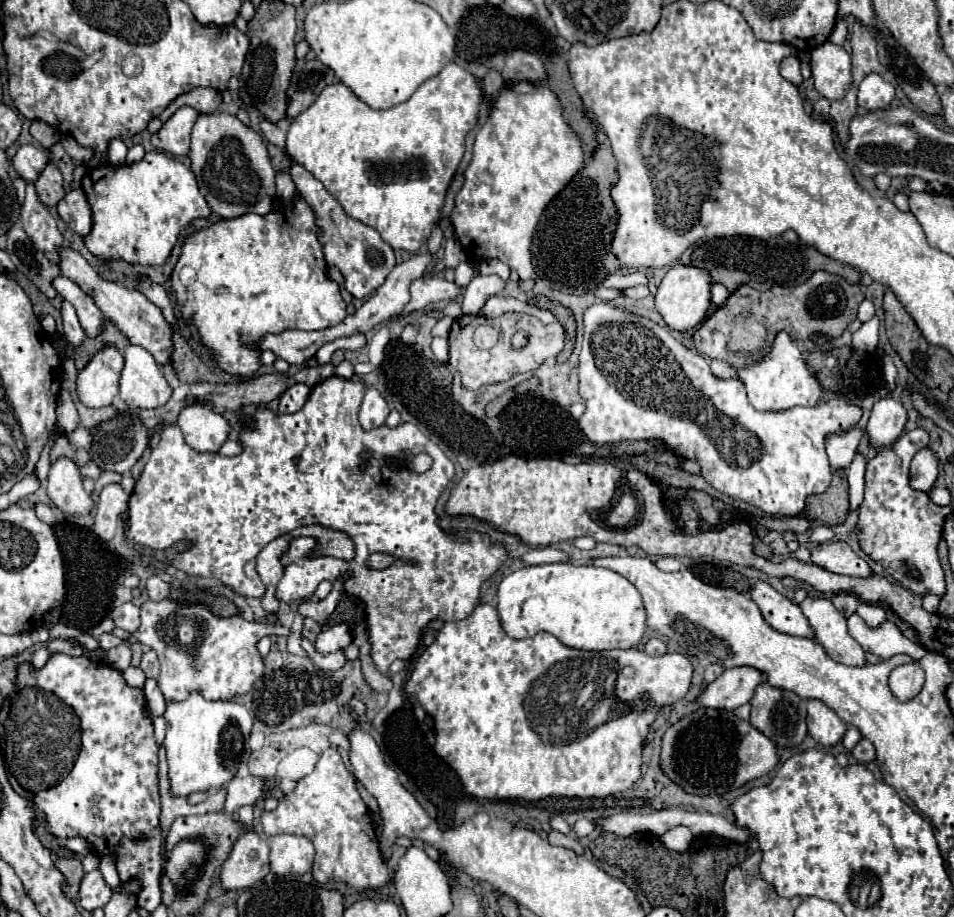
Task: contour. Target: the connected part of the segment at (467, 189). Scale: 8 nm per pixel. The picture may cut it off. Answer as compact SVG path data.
M523 82L507 86L495 100L487 124L477 134L473 160L465 170L465 184L455 198L451 222L465 252L479 260L503 260L511 270L519 272L521 280L529 280L533 276L531 240L535 226L545 206L571 182L571 178L583 168L583 162L585 158L581 140L565 122L557 94L551 92L545 84Z

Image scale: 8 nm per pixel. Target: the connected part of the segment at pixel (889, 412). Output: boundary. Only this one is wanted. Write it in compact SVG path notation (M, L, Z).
M887 396L873 404L869 422L865 426L865 434L869 436L869 446L885 448L891 446L901 432L905 430L907 410L901 400Z

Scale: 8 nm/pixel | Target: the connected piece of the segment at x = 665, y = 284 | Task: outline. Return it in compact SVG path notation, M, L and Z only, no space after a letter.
M677 264L665 274L665 278L661 280L661 284L657 288L657 294L655 294L657 312L665 318L669 328L675 328L679 332L691 330L707 314L707 308L711 304L711 286L713 286L713 278L711 278L709 270L697 268L697 266L691 266L691 264L689 266Z

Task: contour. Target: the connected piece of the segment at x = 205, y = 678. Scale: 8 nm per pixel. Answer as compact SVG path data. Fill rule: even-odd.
M165 598L161 602L147 600L141 604L141 626L133 636L143 646L153 648L159 656L161 674L157 678L157 684L165 696L165 702L181 702L181 700L187 700L191 692L201 692L205 700L231 700L233 696L247 694L265 672L265 662L257 650L257 642L263 636L288 636L289 633L288 628L279 624L249 622L249 620L243 620L241 616L221 618L221 616L215 616L205 604L183 604L183 602Z

